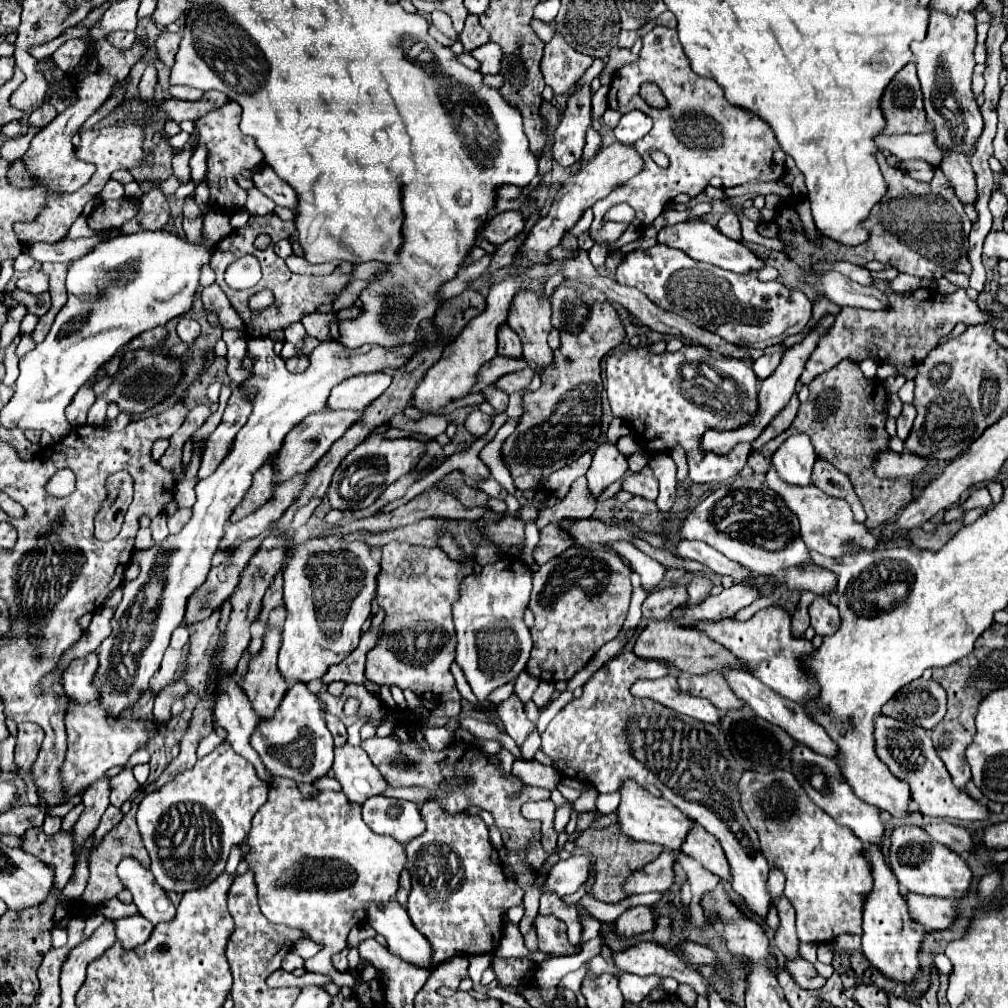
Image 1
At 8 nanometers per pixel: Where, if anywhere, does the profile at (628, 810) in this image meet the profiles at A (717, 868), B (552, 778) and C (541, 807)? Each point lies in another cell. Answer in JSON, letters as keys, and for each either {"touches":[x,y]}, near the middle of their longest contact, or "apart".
{"A":{"touches":[687,837]},"B":"apart","C":"apart"}

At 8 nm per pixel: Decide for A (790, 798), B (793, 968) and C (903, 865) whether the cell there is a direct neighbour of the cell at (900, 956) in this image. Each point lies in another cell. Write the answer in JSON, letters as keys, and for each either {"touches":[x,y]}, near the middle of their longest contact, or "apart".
{"A":{"touches":[872,888]},"B":"apart","C":{"touches":[896,879]}}

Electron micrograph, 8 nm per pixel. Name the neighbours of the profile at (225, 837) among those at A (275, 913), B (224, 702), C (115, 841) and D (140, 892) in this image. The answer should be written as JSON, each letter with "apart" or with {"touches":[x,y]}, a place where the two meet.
{"A":{"touches":[256,812]},"B":{"touches":[249,763]},"C":{"touches":[142,838]},"D":{"touches":[157,881]}}

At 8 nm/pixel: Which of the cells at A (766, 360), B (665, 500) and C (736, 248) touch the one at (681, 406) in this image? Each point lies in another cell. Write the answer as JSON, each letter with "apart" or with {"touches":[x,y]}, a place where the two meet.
{"A":{"touches":[755,373]},"B":{"touches":[658,454]},"C":"apart"}

